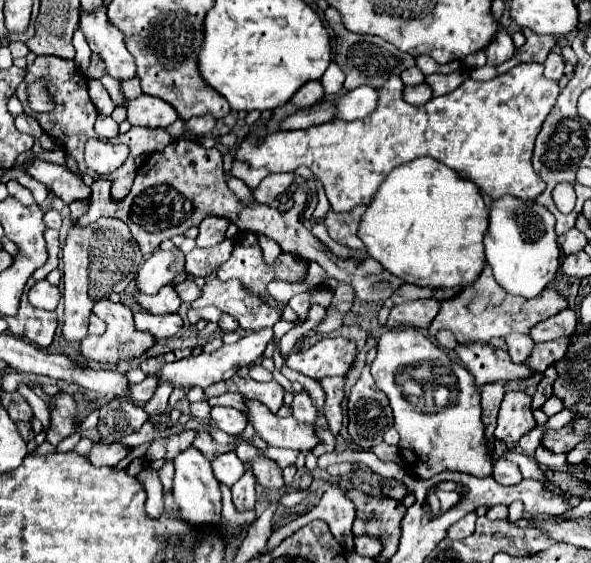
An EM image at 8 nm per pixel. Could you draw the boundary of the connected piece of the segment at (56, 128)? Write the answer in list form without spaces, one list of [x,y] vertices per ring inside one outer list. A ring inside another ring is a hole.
[[[36,57],[32,65],[26,67],[26,77],[22,81],[22,85],[16,87],[16,97],[20,99],[22,107],[24,107],[24,113],[34,117],[40,127],[44,129],[44,133],[56,137],[62,147],[66,149],[66,153],[74,155],[74,159],[78,161],[78,171],[80,175],[90,174],[95,177],[95,172],[90,170],[86,163],[84,163],[84,143],[90,139],[90,137],[96,137],[96,131],[94,130],[94,124],[98,117],[98,111],[94,107],[94,103],[90,103],[90,97],[88,97],[88,85],[86,85],[86,77],[76,69],[74,61],[64,61],[64,59],[56,59],[56,57]],[[38,77],[44,77],[48,81],[48,87],[52,91],[52,95],[56,97],[56,111],[54,113],[34,113],[30,107],[28,107],[28,101],[24,99],[24,87],[28,83],[32,83],[34,79]],[[60,101],[62,101],[62,107],[60,107]]]

